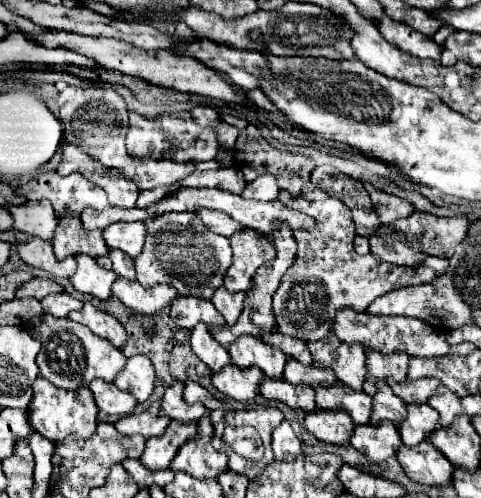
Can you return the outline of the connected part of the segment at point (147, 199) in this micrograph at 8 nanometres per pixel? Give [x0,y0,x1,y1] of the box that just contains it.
[136,189,166,208]

